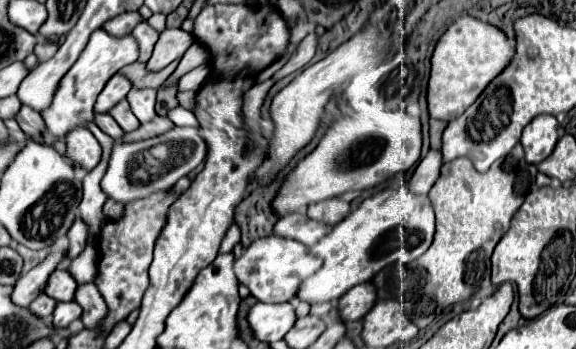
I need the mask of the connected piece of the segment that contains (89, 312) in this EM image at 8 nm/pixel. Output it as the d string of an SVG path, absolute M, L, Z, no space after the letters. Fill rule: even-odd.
M93 282L79 284L73 300L83 308L81 322L85 324L85 328L97 328L101 318L105 318L105 310L107 310L105 300L101 298L97 286L93 286Z

